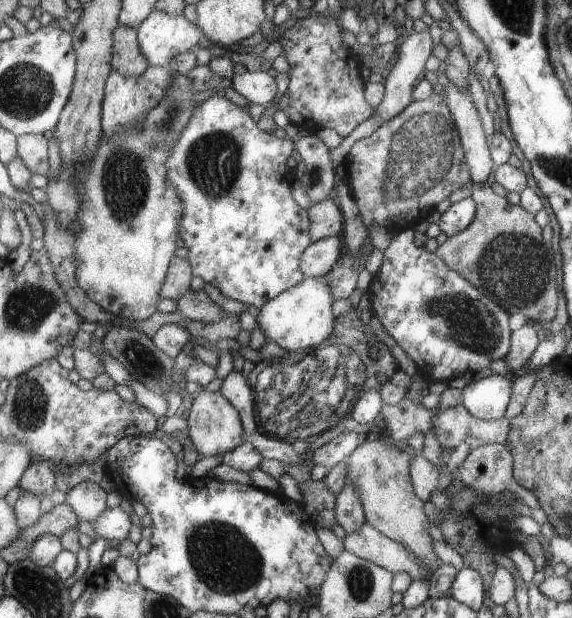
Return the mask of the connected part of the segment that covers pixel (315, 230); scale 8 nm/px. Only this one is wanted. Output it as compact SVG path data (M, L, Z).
M328 196L322 203L310 207L312 241L342 236L343 213L340 207Z

